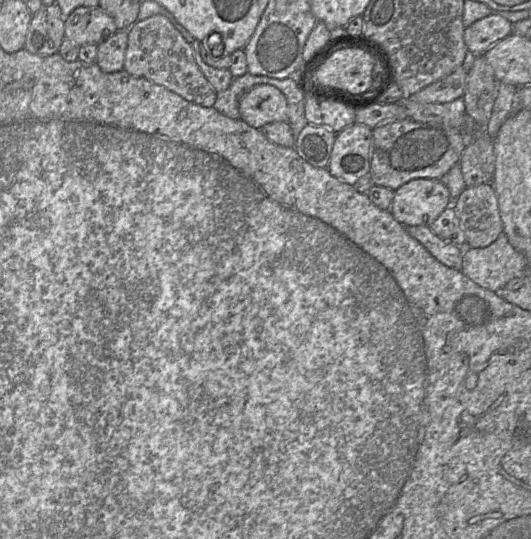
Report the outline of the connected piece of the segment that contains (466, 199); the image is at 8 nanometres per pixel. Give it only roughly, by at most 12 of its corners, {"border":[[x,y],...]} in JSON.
{"border":[[490,182],[466,186],[454,209],[468,247],[503,231]]}

